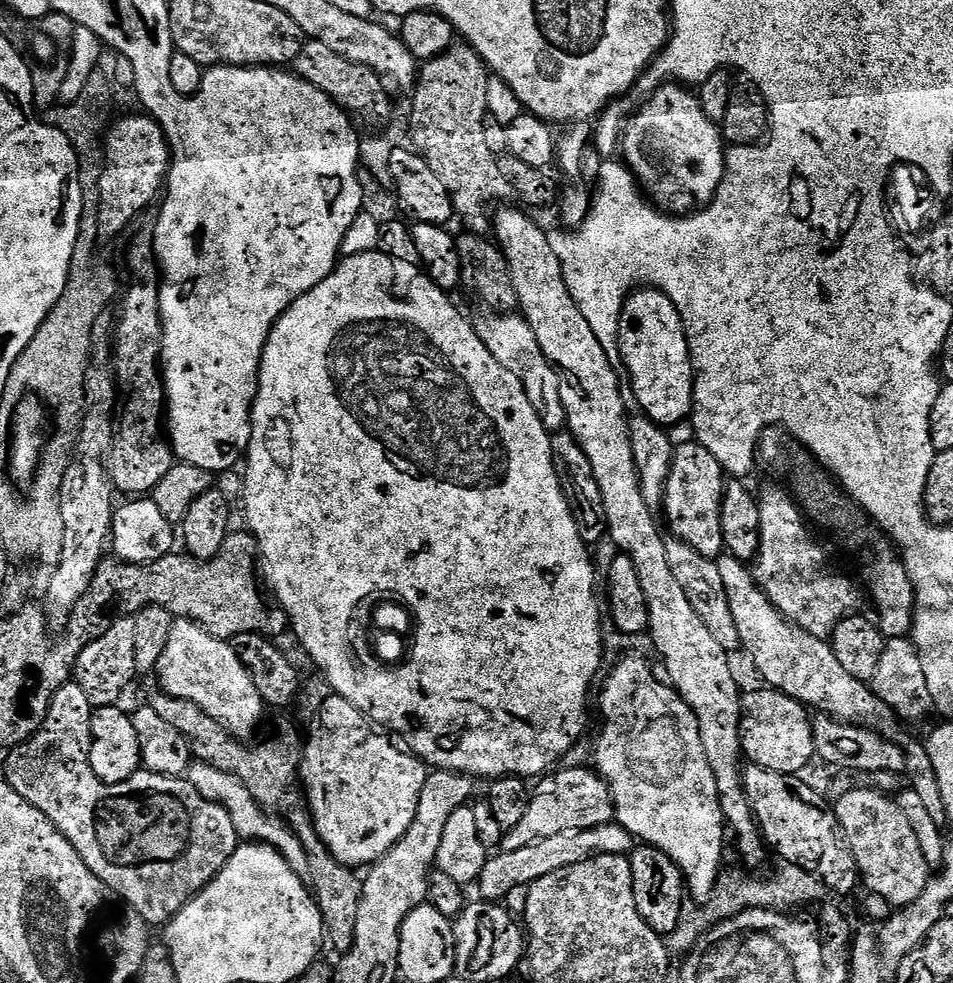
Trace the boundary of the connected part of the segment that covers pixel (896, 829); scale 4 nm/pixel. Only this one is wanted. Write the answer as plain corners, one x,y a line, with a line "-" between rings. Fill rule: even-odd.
856,788
841,794
840,801
835,801
834,811
844,827
863,887
868,887
871,895
886,898
886,902
896,908
904,908
926,890
930,879
926,854
922,854
922,846
918,846
918,838
910,822
906,822
906,814
893,797
891,800
880,792

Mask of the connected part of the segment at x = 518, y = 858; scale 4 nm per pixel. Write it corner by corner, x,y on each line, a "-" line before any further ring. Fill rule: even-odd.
618,823
603,824
590,830
570,830
554,834
551,838
536,840
528,847
516,851
499,851
489,855
478,881
478,889
485,901
502,902
506,894
516,888
525,888
546,874
565,866
588,861
591,856
608,854
629,855
636,846
635,837

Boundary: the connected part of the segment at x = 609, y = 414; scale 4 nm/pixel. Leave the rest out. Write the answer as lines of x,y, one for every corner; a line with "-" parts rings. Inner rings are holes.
508,206
499,207
502,209
497,212
496,220
494,214
494,240
510,266
510,278
514,278
514,290
518,290
519,311
534,330
542,353
562,374
561,400
565,406
567,431
572,433
578,446
586,450
586,458
590,458
590,466
606,506
604,520
608,524
610,540
620,547
617,549
623,555
632,559
638,570
638,582
642,582
642,594
648,607
648,632
657,654
664,659
667,679
698,718
702,750
706,750
710,770
714,770
714,778
718,782
720,805
727,827
736,831
736,844
744,855
743,863
748,866
760,864
764,860
766,845
744,793
740,750
742,693
729,671
729,651
718,644
709,627
698,618
687,593
670,570
669,559
666,558
666,536
660,533
652,517
655,516
654,510
646,506
646,498
642,498
628,429
630,413
623,406
618,372
571,297
563,280
562,262
550,248
548,232
540,229
527,216
527,211
519,207
504,207

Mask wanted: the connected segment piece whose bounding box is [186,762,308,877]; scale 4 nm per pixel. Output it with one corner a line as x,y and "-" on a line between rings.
193,762
187,770
186,778
192,783
194,790
198,790
198,794
202,794
202,798
222,806
226,810
226,814
230,814
230,819
234,821
234,830
240,836
241,841
263,842
272,845
277,852
284,853
286,862
299,876
308,876
306,852
298,842
296,835
289,830
283,820
276,818
272,821
268,817
271,815
266,811
264,805
252,797
250,790
246,790
246,786
239,778
203,762

